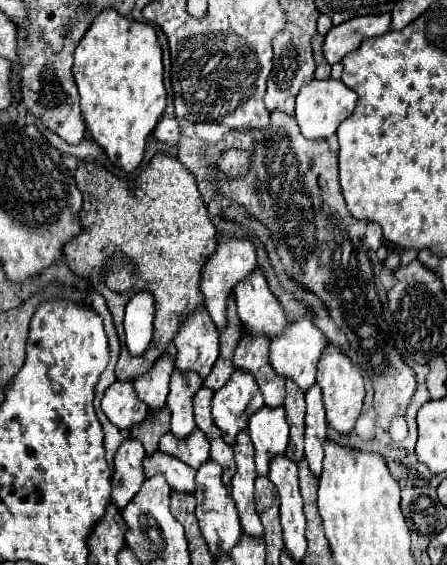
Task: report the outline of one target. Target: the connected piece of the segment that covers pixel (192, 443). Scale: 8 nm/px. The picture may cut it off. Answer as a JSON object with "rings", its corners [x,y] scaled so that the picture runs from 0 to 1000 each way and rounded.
{"rings":[[[436,758],[436,765],[418,779],[391,779],[387,768],[369,768],[356,782],[356,796],[418,818],[418,825],[436,832],[445,832],[445,825],[454,825],[454,818],[463,818],[468,811],[468,782],[445,758]]]}

